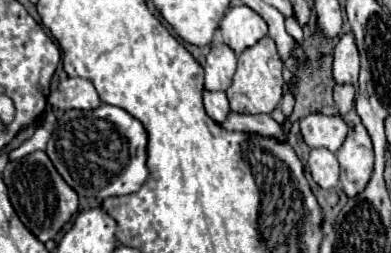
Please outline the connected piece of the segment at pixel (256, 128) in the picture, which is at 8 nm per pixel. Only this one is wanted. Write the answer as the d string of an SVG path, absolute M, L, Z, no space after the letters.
M230 111L226 117L226 123L220 123L226 131L246 131L246 133L258 133L264 137L276 137L280 141L286 139L282 127L270 117L270 115L238 115Z

